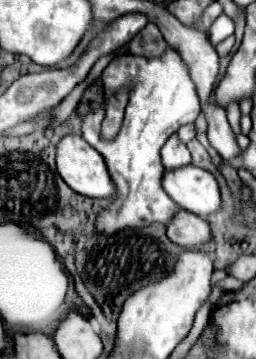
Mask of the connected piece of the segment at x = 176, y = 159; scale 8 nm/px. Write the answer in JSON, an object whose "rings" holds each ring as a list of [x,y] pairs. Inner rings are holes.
{"rings":[[[172,134],[164,148],[162,148],[162,164],[164,168],[182,168],[186,164],[190,164],[190,152],[186,148],[184,142],[180,142],[180,138],[176,134]]]}

